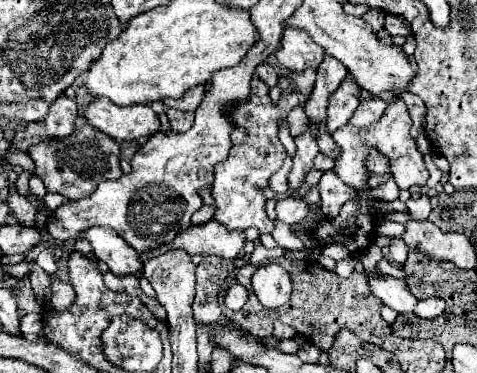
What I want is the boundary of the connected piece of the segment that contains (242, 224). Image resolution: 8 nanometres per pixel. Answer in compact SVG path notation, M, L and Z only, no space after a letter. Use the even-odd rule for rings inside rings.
M257 73L253 75L247 101L237 103L229 109L229 117L233 123L231 151L229 157L215 167L215 181L211 185L211 195L217 205L213 217L215 221L239 231L245 231L247 227L259 227L261 233L273 231L273 221L265 213L267 197L263 195L263 189L269 187L269 177L281 169L287 157L287 151L279 141L279 125L297 105L299 97L293 93L281 97L279 103L273 105L269 97L269 87L259 79Z

